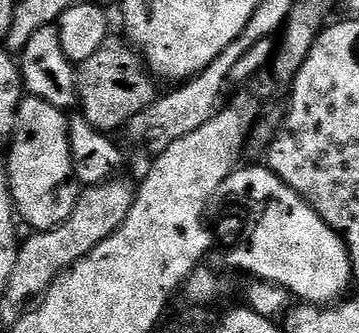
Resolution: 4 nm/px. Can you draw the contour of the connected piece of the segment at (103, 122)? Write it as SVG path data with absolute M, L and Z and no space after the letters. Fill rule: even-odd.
M108 38L100 46L100 50L96 50L96 54L92 54L92 58L88 58L82 64L77 65L76 75L78 78L78 103L80 114L92 124L98 132L114 134L114 131L125 129L132 118L136 118L136 114L140 114L148 105L154 103L159 95L159 85L156 83L155 77L146 66L145 60L141 55L125 39Z

